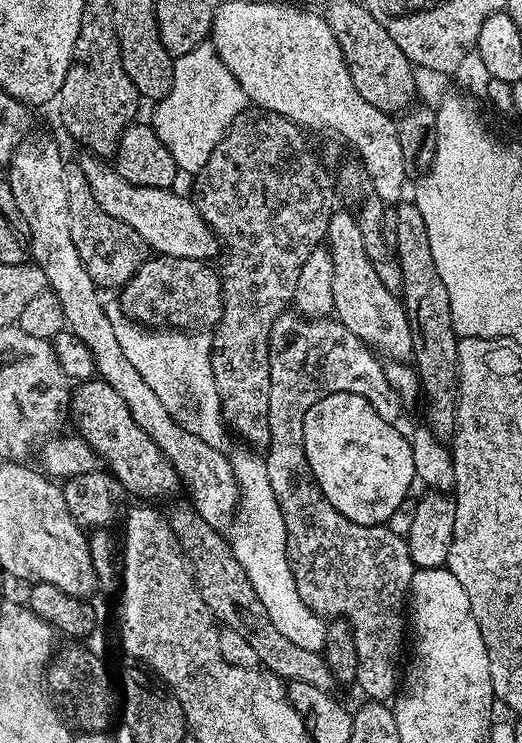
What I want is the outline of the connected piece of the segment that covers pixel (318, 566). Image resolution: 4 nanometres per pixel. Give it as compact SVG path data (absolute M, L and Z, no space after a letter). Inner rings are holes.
M307 467L300 470L291 470L280 472L272 472L272 479L270 486L276 484L274 489L274 498L278 498L278 506L282 510L282 518L286 522L286 534L288 535L288 561L292 567L292 573L296 579L296 589L298 594L306 606L310 606L312 610L317 612L320 616L325 618L339 618L348 620L350 626L354 630L354 644L358 646L358 674L356 675L356 684L365 692L367 699L372 702L388 702L397 695L398 684L396 688L396 679L402 676L402 664L399 664L400 651L404 648L404 636L406 640L406 601L410 596L410 589L412 587L412 575L416 573L416 565L412 563L410 558L410 550L408 549L408 541L403 536L394 534L386 526L375 524L374 526L362 526L347 520L342 514L338 514L338 510L326 506L325 501L321 499L320 490L316 487L315 480L312 479L312 473L308 471ZM311 496L312 501L307 504L306 499Z

